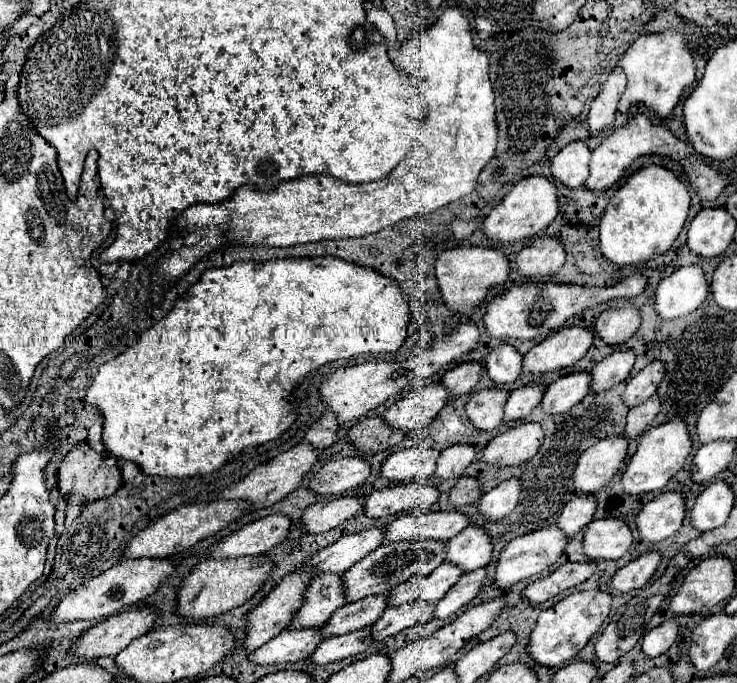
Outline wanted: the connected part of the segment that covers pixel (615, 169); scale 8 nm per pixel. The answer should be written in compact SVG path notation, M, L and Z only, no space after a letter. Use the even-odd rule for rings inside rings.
M638 112L630 122L626 122L622 128L616 128L612 134L604 136L602 144L592 152L592 160L590 160L590 176L586 180L586 188L594 190L594 192L606 192L606 188L614 186L624 172L630 168L632 162L636 162L636 158L646 156L646 154L656 154L662 158L672 158L672 160L684 160L684 156L696 156L696 152L692 150L692 146L688 146L686 142L678 140L666 126L660 124L652 124L648 114Z

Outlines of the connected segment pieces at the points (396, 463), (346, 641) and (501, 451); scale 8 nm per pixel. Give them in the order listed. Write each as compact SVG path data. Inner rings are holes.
M406 448L386 458L380 468L380 478L390 478L400 484L430 478L436 472L436 460L440 452L430 448Z
M362 628L362 630L348 632L348 634L326 638L314 650L314 654L310 656L310 660L316 662L316 664L338 662L338 660L344 660L348 656L360 654L360 652L368 650L370 646L372 646L372 630L370 628Z
M522 422L488 442L482 460L494 466L518 466L538 454L544 442L544 428L538 422Z

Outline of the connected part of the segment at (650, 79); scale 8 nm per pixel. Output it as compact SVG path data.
M664 30L636 38L622 56L620 64L628 76L626 92L622 94L622 100L618 104L620 112L628 112L630 106L642 104L658 116L666 118L672 114L682 92L694 84L694 56L686 46L686 38L678 30Z

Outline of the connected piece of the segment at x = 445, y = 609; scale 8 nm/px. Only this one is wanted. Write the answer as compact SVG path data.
M480 568L480 570L472 570L472 572L466 572L452 588L450 592L436 602L436 610L434 610L434 616L438 620L448 620L452 614L456 614L462 606L466 606L468 602L472 602L478 592L482 590L482 586L486 584L486 568Z

